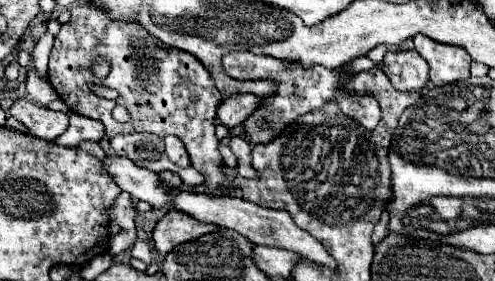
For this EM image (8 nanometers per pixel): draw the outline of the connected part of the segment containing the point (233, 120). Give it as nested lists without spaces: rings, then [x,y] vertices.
[[[232,95],[232,97],[226,97],[220,105],[218,105],[218,111],[216,111],[216,117],[220,119],[222,125],[226,125],[228,129],[240,125],[252,111],[254,107],[258,107],[260,103],[260,97],[256,95]]]

